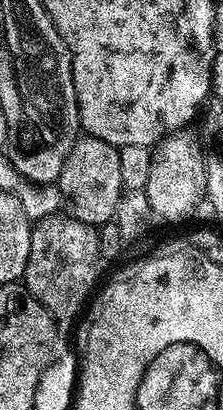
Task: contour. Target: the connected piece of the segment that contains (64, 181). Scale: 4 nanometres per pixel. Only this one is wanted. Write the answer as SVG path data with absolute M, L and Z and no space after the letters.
M93 137L79 138L72 153L68 153L68 161L64 161L64 169L60 169L56 186L68 204L69 214L75 219L91 225L111 222L124 190L120 177L118 148L108 141L100 141Z

